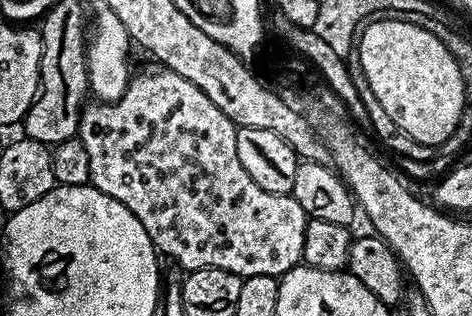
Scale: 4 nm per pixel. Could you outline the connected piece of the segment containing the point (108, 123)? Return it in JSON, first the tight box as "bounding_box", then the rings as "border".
{"bounding_box":[79,66,310,278],"border":[[[153,66],[150,72],[141,72],[138,76],[136,73],[130,79],[121,100],[113,103],[90,103],[81,113],[79,139],[83,146],[87,146],[87,158],[91,162],[89,183],[103,194],[115,198],[115,202],[123,202],[123,206],[127,206],[127,210],[131,210],[131,214],[135,214],[135,218],[143,222],[143,230],[147,230],[151,242],[162,257],[170,256],[179,267],[189,272],[204,268],[218,268],[233,272],[242,278],[255,274],[267,274],[280,278],[304,261],[303,242],[310,219],[305,215],[303,206],[295,202],[293,195],[271,194],[263,190],[263,186],[259,186],[255,178],[247,174],[247,170],[243,170],[243,162],[239,162],[237,149],[237,130],[237,125],[233,124],[230,118],[211,102],[211,98],[199,86],[195,86],[194,82],[187,81],[182,75],[173,73],[169,68]]]}

